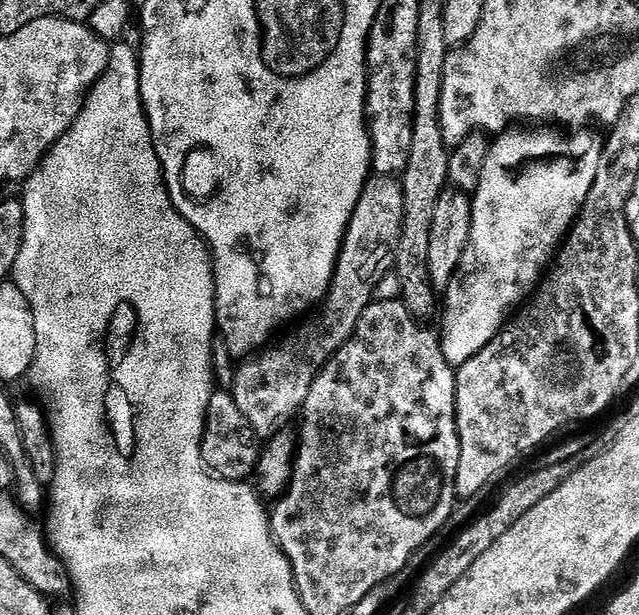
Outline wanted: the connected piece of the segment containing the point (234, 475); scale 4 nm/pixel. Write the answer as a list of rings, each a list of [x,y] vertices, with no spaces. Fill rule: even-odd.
[[[215,391],[208,402],[206,427],[202,429],[202,463],[206,471],[217,479],[240,484],[249,481],[257,473],[259,455],[260,437],[248,418],[244,418],[240,406],[236,406],[233,395],[229,391]]]

